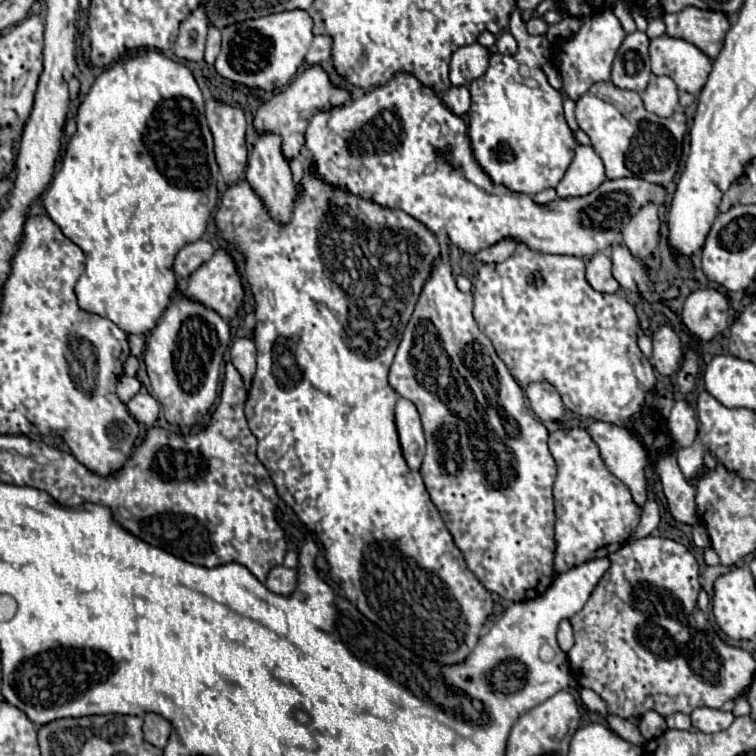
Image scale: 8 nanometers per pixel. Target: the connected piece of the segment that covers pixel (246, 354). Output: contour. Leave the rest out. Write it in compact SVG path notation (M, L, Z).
M236 338L230 348L230 356L232 356L232 364L242 374L246 388L250 388L252 376L256 372L256 346L254 346L254 342L248 338Z

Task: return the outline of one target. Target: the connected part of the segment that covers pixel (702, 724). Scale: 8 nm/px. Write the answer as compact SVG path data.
M698 708L692 712L692 726L702 732L722 732L732 724L732 712Z

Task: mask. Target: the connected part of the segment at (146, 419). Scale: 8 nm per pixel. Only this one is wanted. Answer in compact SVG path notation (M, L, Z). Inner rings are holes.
M145 390L136 394L126 406L132 412L132 416L146 426L152 426L160 413L158 402Z

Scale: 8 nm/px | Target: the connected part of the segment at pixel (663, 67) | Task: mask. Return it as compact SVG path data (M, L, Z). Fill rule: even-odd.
M660 36L650 42L650 58L652 58L652 72L656 76L670 76L680 92L690 92L694 96L702 90L708 78L708 70L712 70L710 58L700 48L696 48L686 40L678 40L670 36Z

